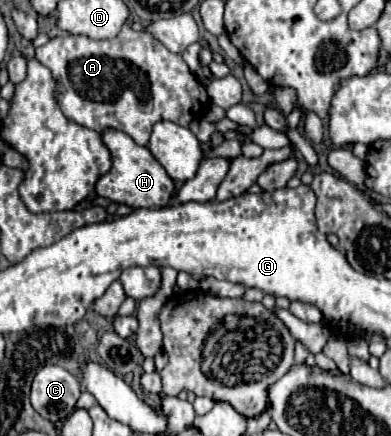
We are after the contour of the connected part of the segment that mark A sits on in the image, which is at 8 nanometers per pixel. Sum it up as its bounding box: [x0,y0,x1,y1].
[36,24,210,146]

